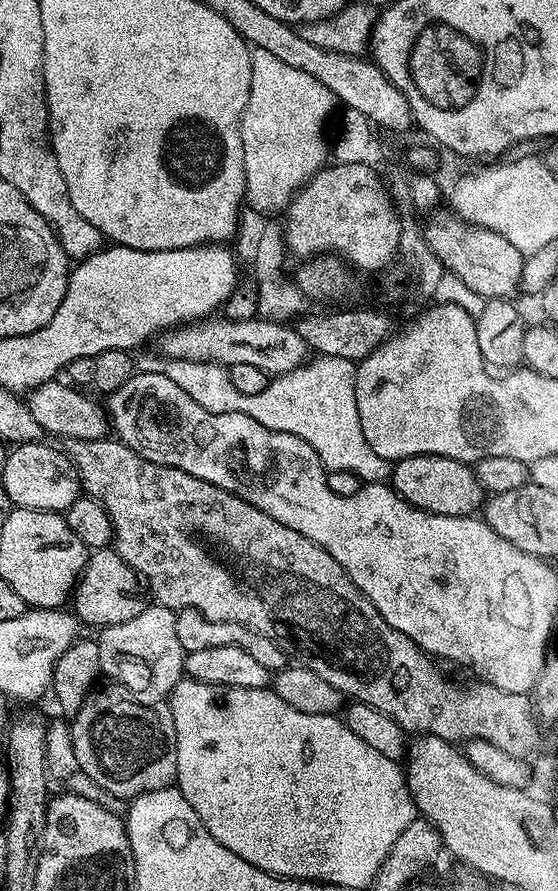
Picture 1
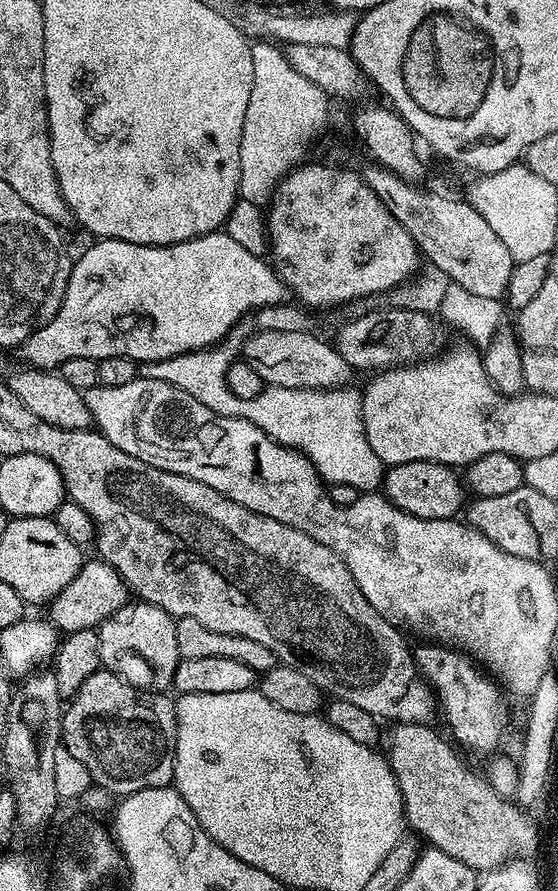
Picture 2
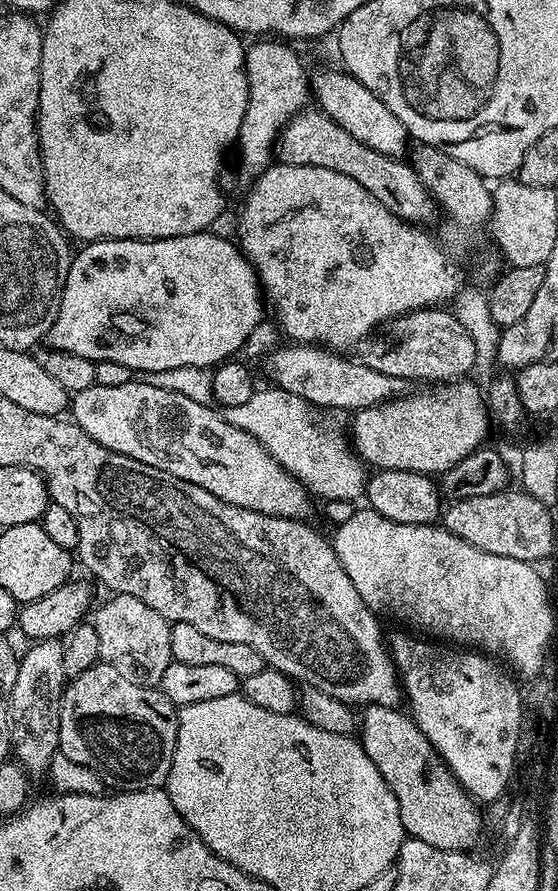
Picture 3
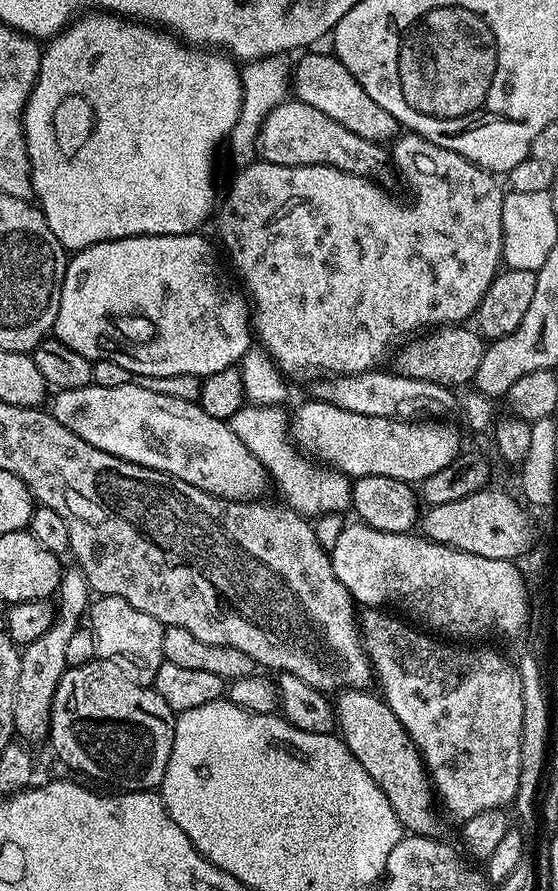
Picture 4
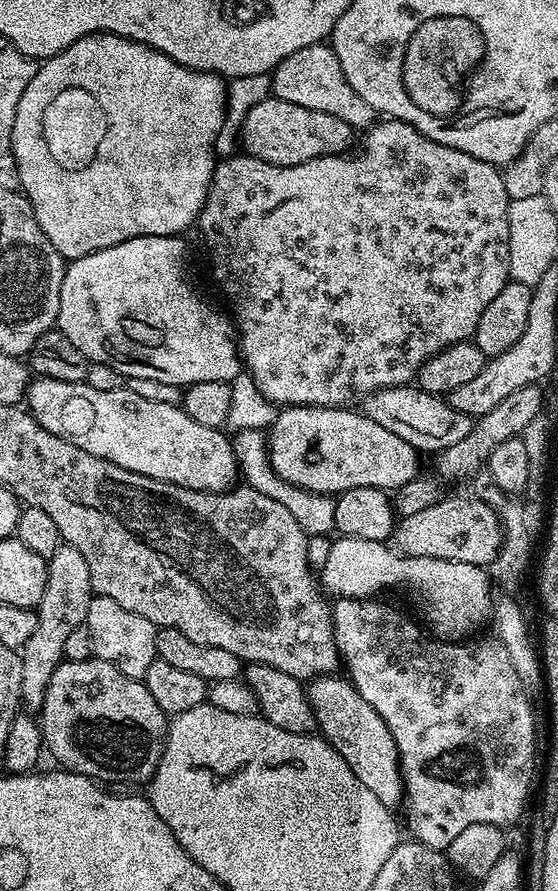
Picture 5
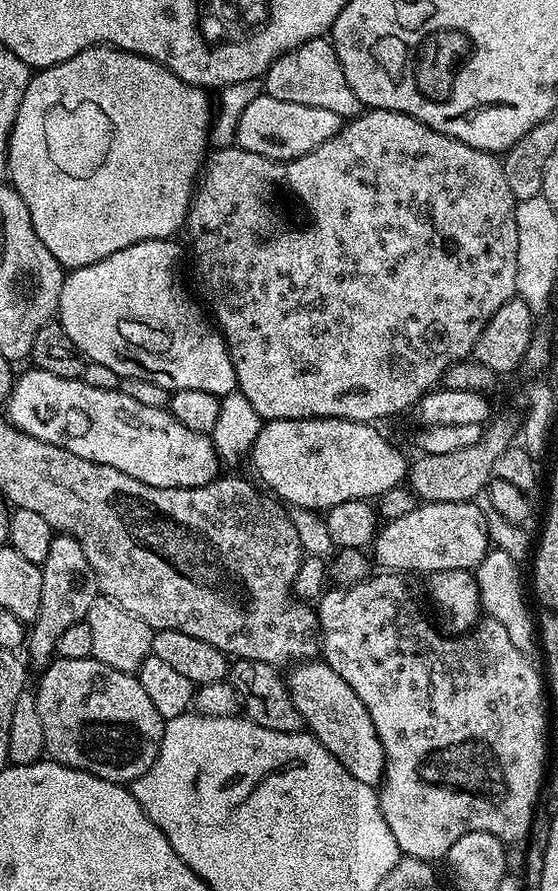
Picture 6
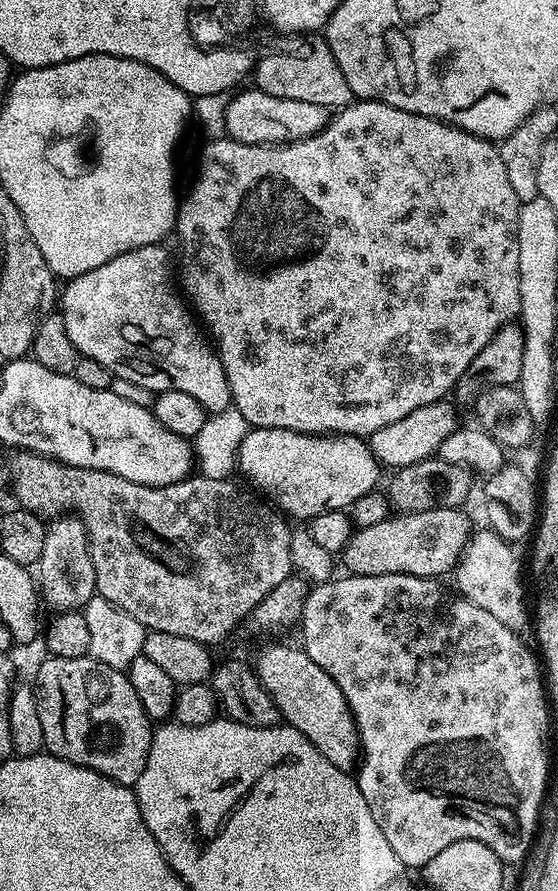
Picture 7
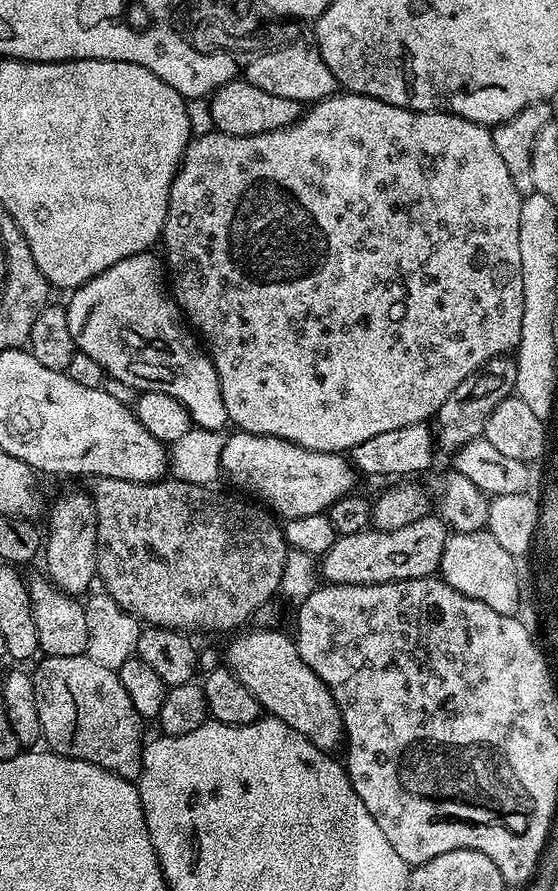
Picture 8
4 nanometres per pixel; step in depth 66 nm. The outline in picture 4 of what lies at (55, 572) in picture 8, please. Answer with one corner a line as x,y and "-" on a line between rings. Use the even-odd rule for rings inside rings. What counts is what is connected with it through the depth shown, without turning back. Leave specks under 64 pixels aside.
79,566
65,567
60,574
60,586
56,590
54,603
56,617
52,620
50,630
42,634
34,642
23,645
20,653
20,673
18,686
14,690
14,722
15,735
21,741
48,740
48,732
52,729
52,699
54,690
62,678
62,674
70,665
66,662
66,642
82,627
82,621
90,607
90,589
88,579

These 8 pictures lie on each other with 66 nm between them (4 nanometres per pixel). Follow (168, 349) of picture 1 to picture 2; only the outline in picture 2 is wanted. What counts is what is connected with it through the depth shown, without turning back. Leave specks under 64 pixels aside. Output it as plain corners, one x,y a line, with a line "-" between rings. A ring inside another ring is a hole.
257,331
244,344
242,359
254,366
265,385
274,388
338,388
349,383
354,369
338,354
328,341
319,340
309,332
263,332

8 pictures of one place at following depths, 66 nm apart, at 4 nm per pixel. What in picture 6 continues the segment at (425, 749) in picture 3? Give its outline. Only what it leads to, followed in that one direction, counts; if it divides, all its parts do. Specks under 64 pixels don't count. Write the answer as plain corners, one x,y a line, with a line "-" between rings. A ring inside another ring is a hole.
312,658
307,662
297,663
292,670
293,672
286,676
286,687
292,705
304,719
304,728
318,743
326,746
326,750
330,750
330,754
334,754
334,758
338,758
338,762
342,762
342,766
346,766
346,770
350,770
350,774
358,778
358,782
379,785
384,779
384,751
374,730
374,722
370,722
370,714
362,706
362,698
358,698
358,694
354,694
354,690
350,690
350,686
346,686
346,682
342,682
342,678
338,678
338,674
334,674
329,665
319,659

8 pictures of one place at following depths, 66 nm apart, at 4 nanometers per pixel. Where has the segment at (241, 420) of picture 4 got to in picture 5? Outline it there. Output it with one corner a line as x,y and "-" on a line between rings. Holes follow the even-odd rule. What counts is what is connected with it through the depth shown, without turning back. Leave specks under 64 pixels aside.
241,428
231,437
232,452
236,456
236,466
243,483
247,487
258,490
258,494
266,494
266,498
274,498
274,502
282,502
294,522
302,526
302,530
310,538
324,536
335,529
334,510
336,502
332,496
323,496
317,492
308,492
293,484
288,484
283,478
272,469
272,463
268,457
268,441
265,433
258,428

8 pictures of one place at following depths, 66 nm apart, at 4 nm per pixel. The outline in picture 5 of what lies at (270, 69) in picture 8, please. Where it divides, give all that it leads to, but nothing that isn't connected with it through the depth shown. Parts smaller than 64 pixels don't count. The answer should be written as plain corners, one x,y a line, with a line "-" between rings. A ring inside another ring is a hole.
321,42
302,46
298,54
290,54
272,73
270,73
270,92
282,102
294,102
298,106
306,106
306,110
322,110
322,114
334,114
334,118
342,118
353,130
367,130
377,123
378,113
354,91
354,86
346,82
346,74
342,74
342,66
338,62
338,54
331,43

